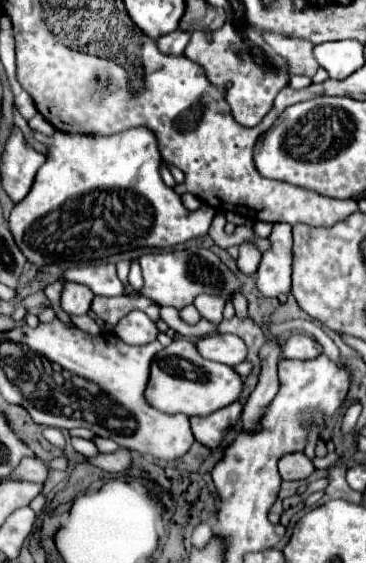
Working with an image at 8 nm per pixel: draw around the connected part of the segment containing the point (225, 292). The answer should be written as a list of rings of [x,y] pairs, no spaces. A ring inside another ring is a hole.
[[[189,247],[189,249],[173,249],[165,253],[145,253],[141,259],[143,269],[143,289],[139,291],[143,297],[149,297],[157,305],[171,305],[175,309],[183,309],[195,301],[197,295],[209,293],[217,295],[225,301],[231,299],[233,293],[241,289],[239,279],[233,271],[229,271],[227,265],[221,263],[221,259],[203,247]],[[177,299],[189,299],[189,301],[177,301]]]

